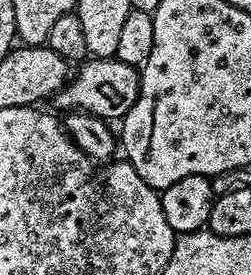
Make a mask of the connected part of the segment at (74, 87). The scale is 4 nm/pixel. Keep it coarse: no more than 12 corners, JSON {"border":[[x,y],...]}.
{"border":[[89,58],[56,93],[64,114],[123,121],[137,65]]}

